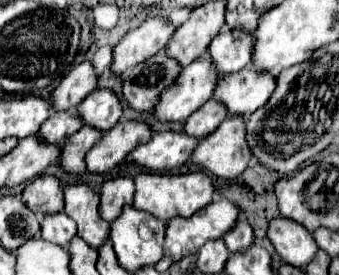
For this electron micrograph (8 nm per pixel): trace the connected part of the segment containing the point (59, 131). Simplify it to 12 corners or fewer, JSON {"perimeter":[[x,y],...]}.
{"perimeter":[[74,110],[52,112],[42,124],[46,142],[62,144],[82,128]]}

